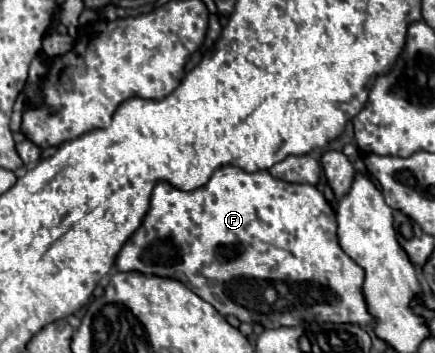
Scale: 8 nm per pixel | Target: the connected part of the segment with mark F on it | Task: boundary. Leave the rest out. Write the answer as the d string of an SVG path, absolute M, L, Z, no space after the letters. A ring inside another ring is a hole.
M221 166L205 186L193 192L181 192L159 182L141 228L117 254L117 268L121 272L137 270L181 280L219 314L237 316L241 322L257 322L263 328L301 324L311 314L325 322L351 322L359 326L373 322L361 296L363 268L341 250L335 234L335 212L325 196L311 184L289 184L273 178L267 170L245 172L237 166ZM157 242L171 246L175 254L151 254Z

